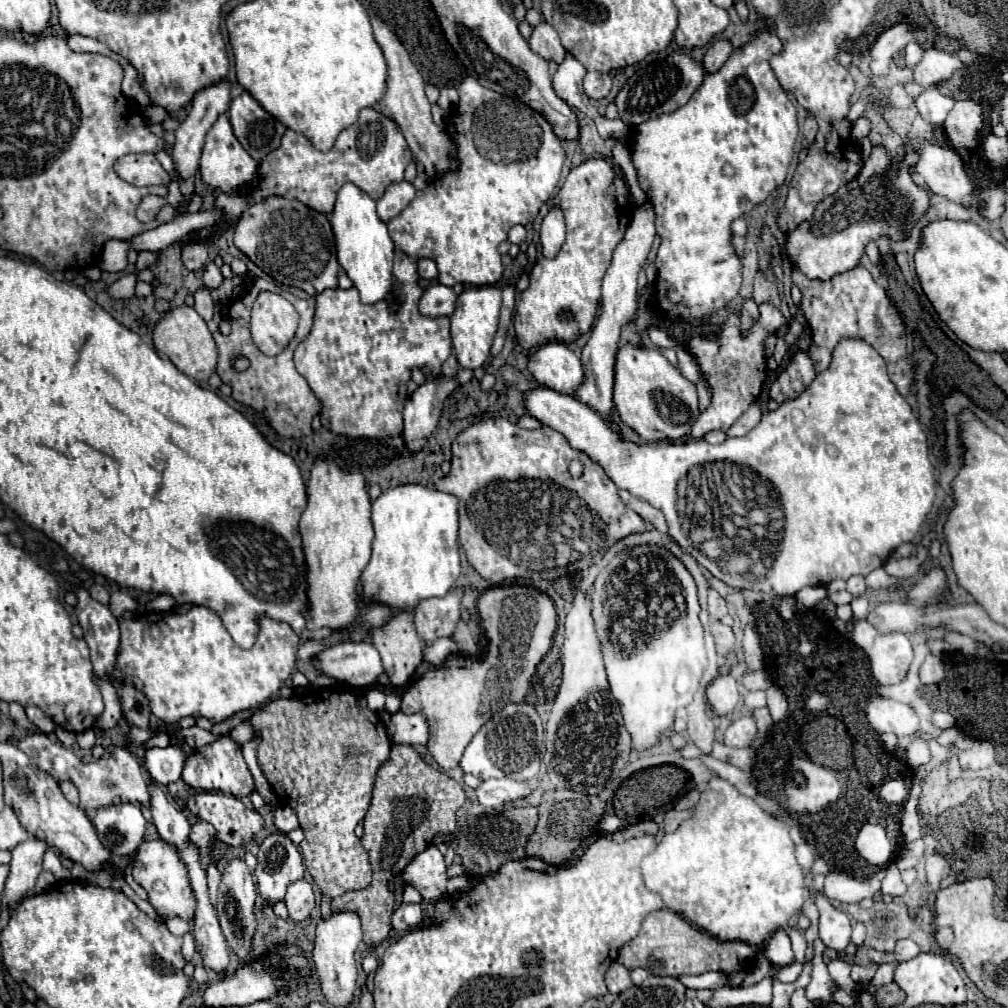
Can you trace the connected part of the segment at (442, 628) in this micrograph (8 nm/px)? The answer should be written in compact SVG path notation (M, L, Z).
M464 586L452 588L442 598L422 600L414 610L414 624L420 640L424 640L424 650L442 636L452 636L460 620L460 604L464 596Z

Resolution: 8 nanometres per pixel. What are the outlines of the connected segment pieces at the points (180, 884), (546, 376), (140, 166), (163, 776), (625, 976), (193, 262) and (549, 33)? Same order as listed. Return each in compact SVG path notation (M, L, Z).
M162 838L144 840L136 850L136 864L132 870L132 878L148 892L148 900L160 916L164 918L178 916L182 920L192 920L196 912L196 896L194 892L190 892L188 870L184 868L184 862L180 860L172 844L168 844Z
M560 342L542 346L528 358L528 370L538 384L556 392L574 396L576 388L584 382L584 370L580 358Z
M128 154L122 156L114 170L118 176L134 186L158 186L158 184L170 184L168 172L160 166L154 154Z
M178 746L166 748L150 748L144 756L144 768L162 786L176 782L182 774L182 766L186 762L186 754Z
M614 962L606 972L606 986L612 994L620 994L620 992L632 988L630 970L626 970L620 962Z
M188 242L184 248L182 248L182 260L184 260L184 266L188 270L198 270L198 268L204 268L206 262L208 262L208 252L206 252L206 246L204 242Z
M540 22L536 28L532 28L532 36L530 36L528 44L544 60L554 60L556 64L560 64L564 60L566 50L560 44L556 30L546 22Z

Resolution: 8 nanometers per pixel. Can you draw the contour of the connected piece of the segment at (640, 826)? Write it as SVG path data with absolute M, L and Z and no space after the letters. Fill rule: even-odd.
M648 820L648 822L638 822L638 824L634 824L634 826L628 826L628 828L620 830L620 832L614 832L614 834L612 834L612 838L614 838L616 842L620 842L620 840L634 838L634 836L656 834L656 832L658 832L658 824L656 824L656 822L652 822L652 820Z

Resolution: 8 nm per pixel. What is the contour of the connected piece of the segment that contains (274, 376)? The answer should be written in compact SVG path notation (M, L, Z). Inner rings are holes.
M256 278L252 282L252 286L248 288L248 292L234 300L228 308L228 316L230 316L230 324L232 324L232 332L230 336L214 336L216 340L216 346L218 346L218 376L222 378L224 384L228 384L232 388L232 398L258 410L260 414L266 416L266 420L270 422L270 426L280 434L280 436L286 436L286 438L300 438L300 436L306 436L312 432L310 428L310 422L312 422L312 416L314 414L320 414L322 406L320 406L320 400L314 396L314 392L310 390L308 382L304 380L304 376L300 376L294 368L294 362L292 362L292 356L294 356L294 350L296 350L296 344L300 344L300 340L304 340L304 336L308 336L310 328L312 328L312 318L314 318L314 298L306 298L306 300L300 300L296 298L294 294L290 292L284 292L280 290L278 286L262 280L262 278ZM260 290L270 290L270 292L276 292L276 294L282 294L286 300L292 302L292 306L296 308L296 312L300 314L300 324L298 324L298 330L294 334L294 338L290 340L288 348L280 354L280 356L266 356L262 354L254 344L252 344L252 338L250 338L250 308L258 296ZM242 354L250 360L250 368L244 370L244 372L236 372L232 368L232 360Z

